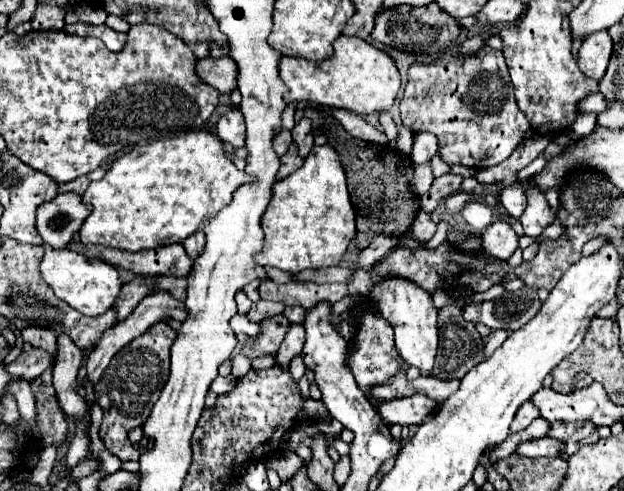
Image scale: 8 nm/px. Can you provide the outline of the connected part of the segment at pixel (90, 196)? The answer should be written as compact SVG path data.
M205 130L178 132L172 138L152 140L144 146L136 144L124 156L116 159L102 180L92 182L82 194L82 202L92 210L80 228L80 240L82 244L102 244L126 252L182 242L200 230L206 220L216 216L216 212L228 204L232 192L246 180L248 176L224 156L220 138Z

